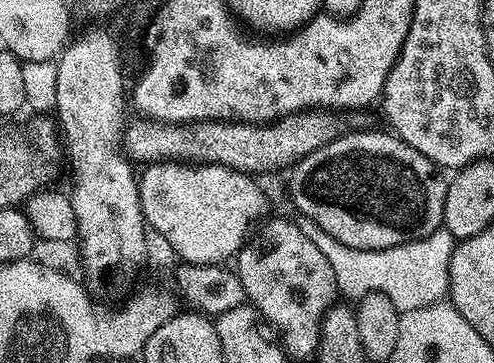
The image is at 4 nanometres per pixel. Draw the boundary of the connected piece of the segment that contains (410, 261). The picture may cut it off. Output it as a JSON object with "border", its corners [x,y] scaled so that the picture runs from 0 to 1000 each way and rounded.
{"border":[[[605,592],[601,617],[611,645],[634,667],[636,678],[658,700],[676,744],[682,802],[698,824],[727,826],[759,810],[781,815],[808,862],[852,851],[893,835],[907,810],[909,733],[923,664],[909,636],[893,628],[858,661],[802,678],[796,686],[761,686],[757,691],[725,689],[717,680],[694,678],[680,656],[662,645],[623,595]]]}

